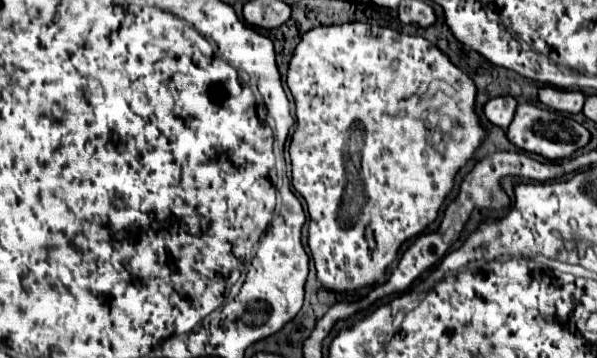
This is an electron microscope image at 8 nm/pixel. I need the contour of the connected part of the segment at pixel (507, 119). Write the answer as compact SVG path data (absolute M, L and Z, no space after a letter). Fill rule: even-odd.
M501 96L501 98L489 100L483 110L491 124L507 128L515 116L515 108L517 108L517 100L513 96Z

